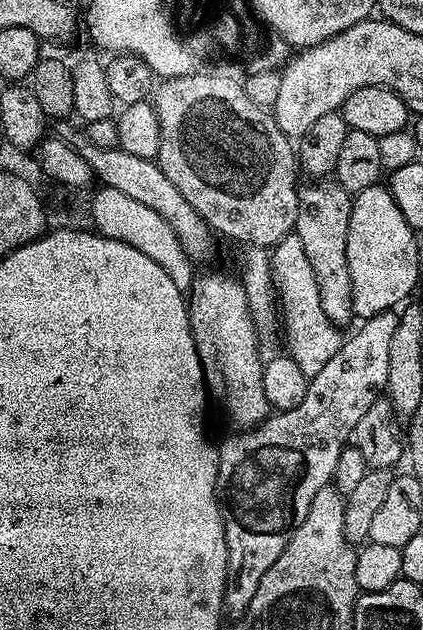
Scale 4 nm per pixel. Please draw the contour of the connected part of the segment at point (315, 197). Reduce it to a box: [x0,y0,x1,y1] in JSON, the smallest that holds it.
[294,180,354,328]

